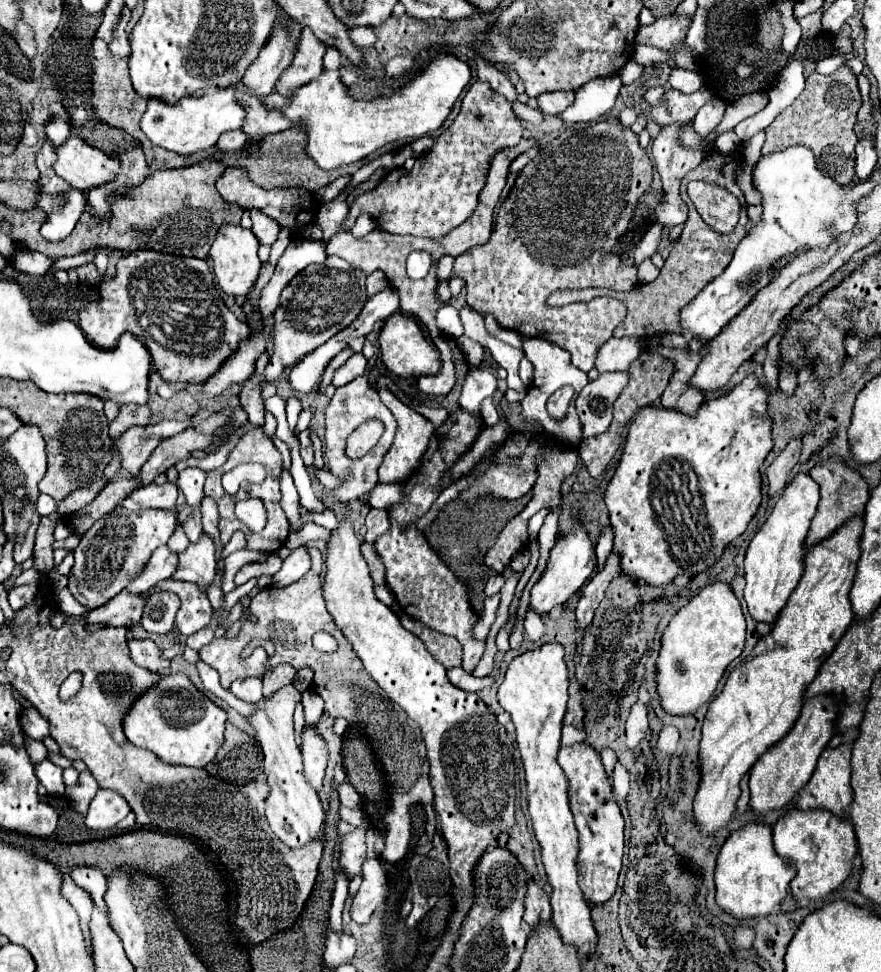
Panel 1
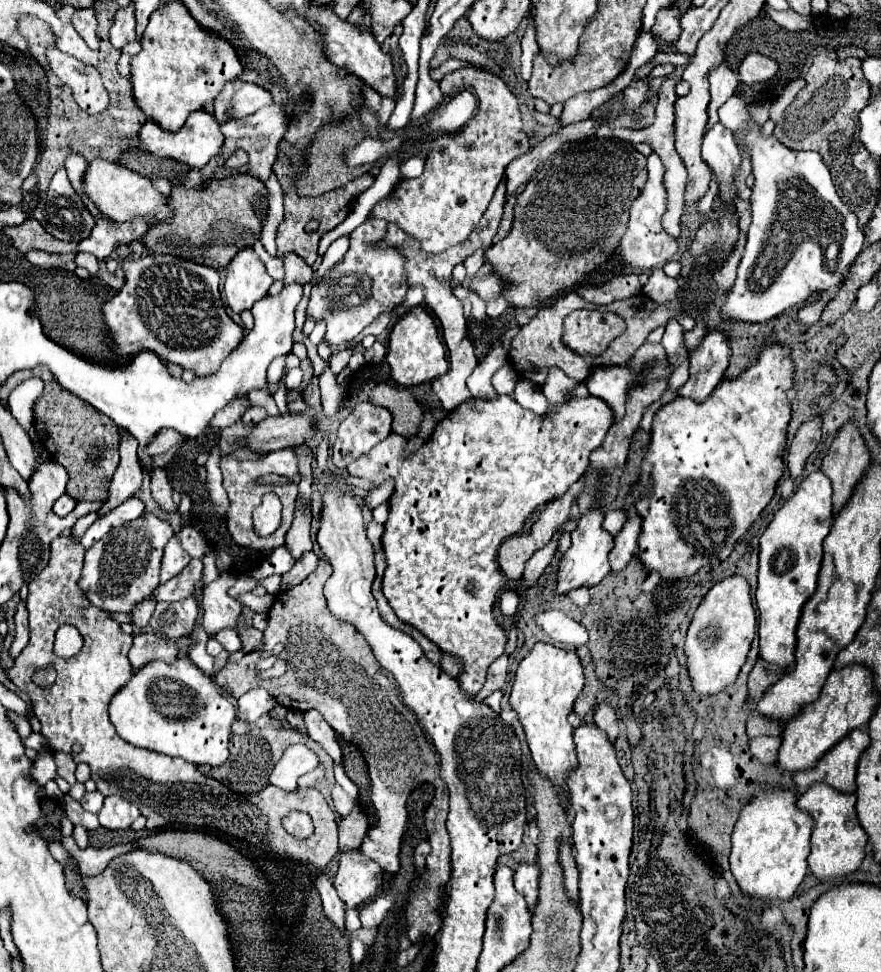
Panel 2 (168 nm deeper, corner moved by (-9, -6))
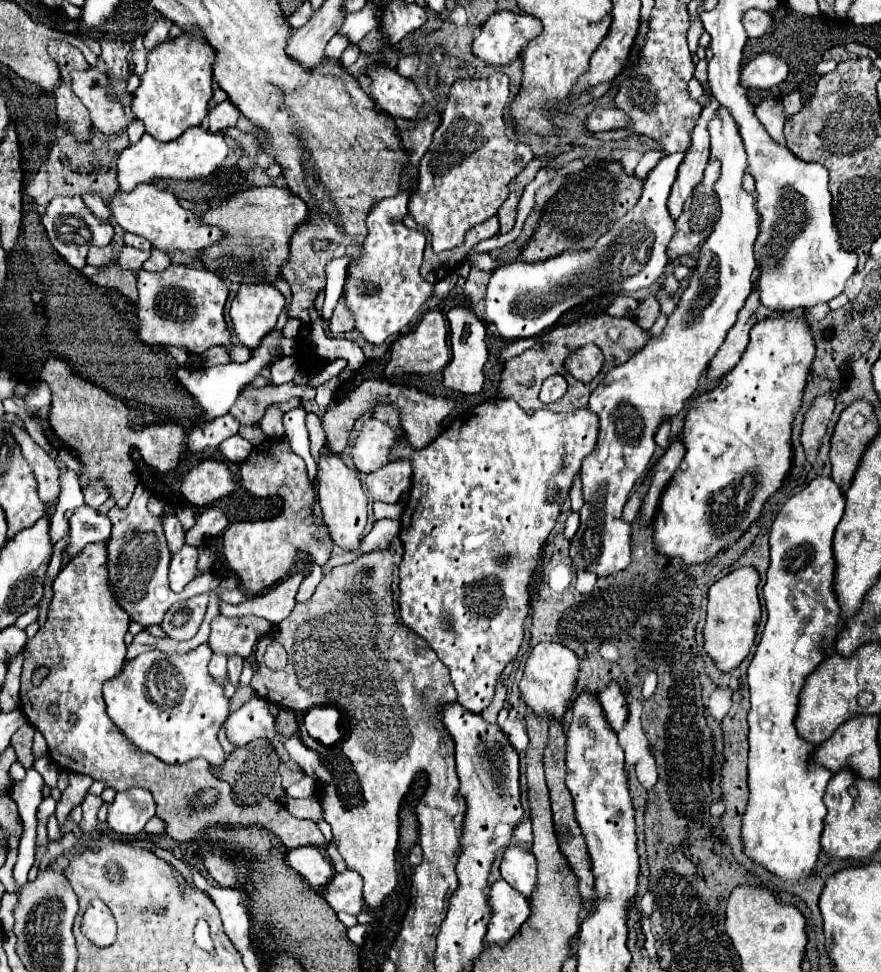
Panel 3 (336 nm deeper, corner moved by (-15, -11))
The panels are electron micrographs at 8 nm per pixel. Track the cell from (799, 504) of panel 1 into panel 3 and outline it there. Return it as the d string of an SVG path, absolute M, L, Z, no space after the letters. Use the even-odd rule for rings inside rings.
M816 477L812 479L800 493L796 493L794 497L790 497L784 507L780 509L776 521L772 523L772 531L770 531L770 569L768 569L768 581L764 585L764 599L766 599L766 607L768 607L768 621L762 633L762 639L756 647L756 653L750 661L748 667L748 685L750 685L750 703L752 709L748 713L748 725L750 725L750 733L748 733L748 743L750 743L750 761L748 761L748 787L750 787L750 801L744 813L744 825L742 825L742 841L744 841L744 849L746 855L750 859L754 859L756 863L760 863L762 867L766 867L768 871L772 871L774 875L788 879L788 881L800 881L806 875L810 875L810 871L816 865L818 853L820 853L820 833L822 833L822 819L826 817L826 807L822 801L824 789L832 777L832 771L824 771L824 767L808 767L808 755L812 755L812 751L816 751L818 745L814 743L804 743L800 739L800 735L796 735L796 711L798 711L798 695L800 689L804 687L806 677L818 667L820 661L824 661L826 653L830 651L830 647L834 647L834 637L836 637L836 625L840 623L840 605L838 605L838 597L834 593L834 571L836 571L836 561L834 561L834 553L832 553L832 541L834 541L834 531L836 525L840 523L842 515L844 515L844 493L840 491L840 487L830 479L830 477Z

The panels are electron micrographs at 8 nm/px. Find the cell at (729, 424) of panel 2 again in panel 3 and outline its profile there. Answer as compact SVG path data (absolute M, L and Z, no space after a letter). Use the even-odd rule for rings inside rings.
M768 315L750 331L750 343L742 359L722 377L718 387L698 395L686 415L682 441L686 455L670 479L654 517L654 545L668 559L682 557L686 565L704 563L730 547L762 511L764 501L780 489L792 459L792 419L800 409L806 377L814 361L814 339L804 315Z

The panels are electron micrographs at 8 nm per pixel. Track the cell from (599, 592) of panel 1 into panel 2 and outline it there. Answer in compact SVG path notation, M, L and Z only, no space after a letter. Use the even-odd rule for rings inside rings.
M634 508L628 510L628 522L620 530L620 534L614 538L614 548L610 552L610 566L612 572L620 572L628 566L628 562L638 554L638 534L640 534L640 516L634 512Z

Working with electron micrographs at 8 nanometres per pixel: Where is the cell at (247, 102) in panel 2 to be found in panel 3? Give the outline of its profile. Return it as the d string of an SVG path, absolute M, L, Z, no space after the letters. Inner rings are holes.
M222 101L214 109L208 111L208 119L210 119L210 127L208 129L212 133L218 133L222 129L234 127L236 121L238 121L238 117L240 117L240 111L230 101Z

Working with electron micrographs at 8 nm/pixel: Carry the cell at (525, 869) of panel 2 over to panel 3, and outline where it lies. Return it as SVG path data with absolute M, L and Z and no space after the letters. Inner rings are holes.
M512 845L504 851L500 873L524 897L530 897L536 887L536 859L524 847Z

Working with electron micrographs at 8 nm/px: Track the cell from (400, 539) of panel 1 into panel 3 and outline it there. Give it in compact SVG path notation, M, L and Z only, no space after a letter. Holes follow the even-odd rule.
M492 399L492 401L486 401L478 407L474 407L474 409L468 409L466 413L456 417L452 421L452 425L446 427L442 431L442 435L438 435L438 439L432 441L428 447L416 451L410 445L402 443L394 449L394 453L398 457L406 459L408 455L412 455L412 469L414 469L410 501L408 501L402 521L400 521L402 523L400 539L404 543L404 559L400 563L400 599L398 599L400 617L402 617L404 625L408 625L414 633L418 633L420 637L426 639L426 643L436 651L440 661L450 669L452 683L458 691L458 703L466 711L482 713L490 705L500 673L518 655L518 649L520 649L522 637L524 637L524 619L528 617L528 601L530 601L528 585L530 585L532 575L538 567L542 545L546 543L546 539L556 523L556 517L560 515L560 507L562 507L564 499L568 497L574 475L580 471L584 457L588 457L594 451L596 437L598 437L598 417L588 409L578 409L578 411L568 411L568 413L552 413L548 409L540 409L540 411L534 411L532 415L528 415L512 399Z

